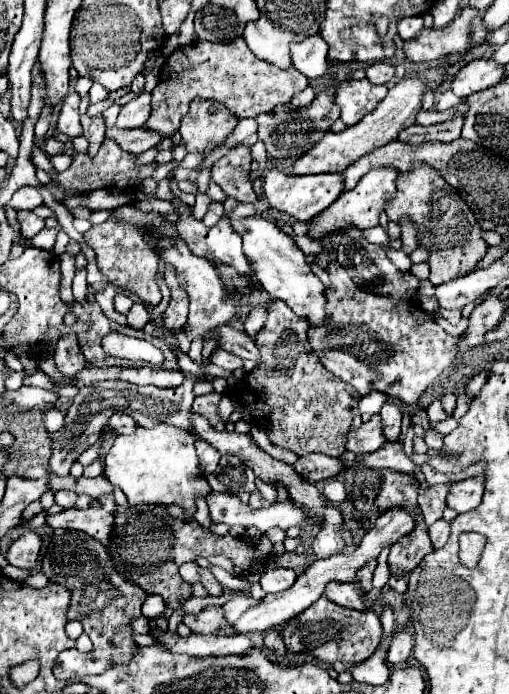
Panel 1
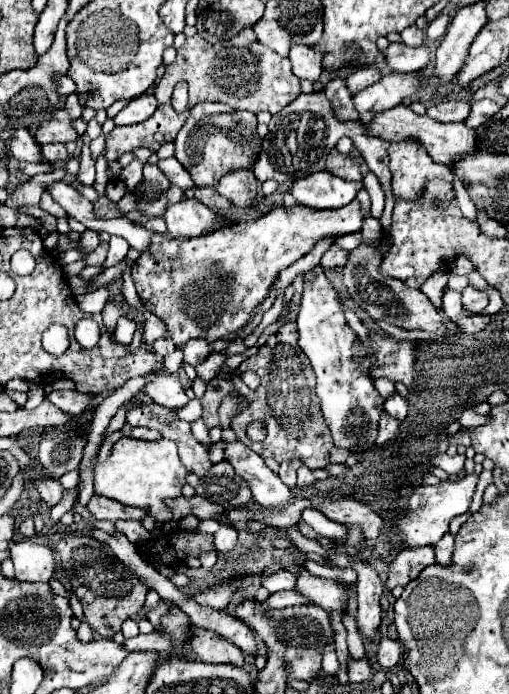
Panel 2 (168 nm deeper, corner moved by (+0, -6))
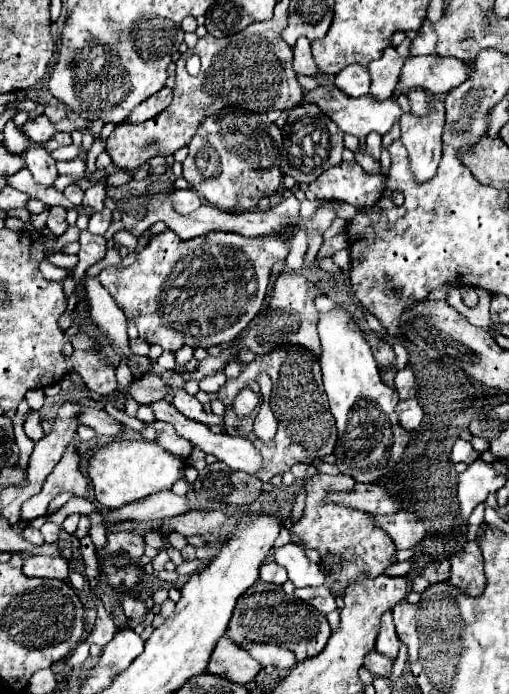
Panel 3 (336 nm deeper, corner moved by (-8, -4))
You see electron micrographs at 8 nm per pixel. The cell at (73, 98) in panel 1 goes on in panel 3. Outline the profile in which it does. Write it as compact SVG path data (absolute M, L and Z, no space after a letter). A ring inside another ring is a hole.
M39 115L39 117L31 119L31 121L27 121L21 127L21 133L27 135L31 141L45 143L45 141L49 141L55 135L55 127L53 127L53 123L45 115Z

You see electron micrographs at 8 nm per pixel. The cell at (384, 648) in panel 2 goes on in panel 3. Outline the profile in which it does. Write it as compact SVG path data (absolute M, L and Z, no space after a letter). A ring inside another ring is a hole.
M371 651L367 657L365 657L365 663L363 663L373 675L379 675L379 677L387 677L391 673L391 667L393 667L393 661L383 657L381 653L377 651Z

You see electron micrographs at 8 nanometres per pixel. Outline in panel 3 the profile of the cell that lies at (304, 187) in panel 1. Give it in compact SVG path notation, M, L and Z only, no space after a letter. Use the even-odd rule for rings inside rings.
M343 161L341 165L325 171L319 179L315 179L309 185L309 191L321 199L341 199L361 209L371 207L381 197L383 187L383 175L369 175L355 161Z

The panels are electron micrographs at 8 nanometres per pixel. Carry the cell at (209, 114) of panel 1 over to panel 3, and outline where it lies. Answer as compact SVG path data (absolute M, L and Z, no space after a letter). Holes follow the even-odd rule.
M215 113L207 117L195 137L191 139L189 155L183 161L183 177L189 185L213 207L225 211L249 211L257 207L259 199L273 197L283 187L283 173L279 163L283 159L283 133L261 113Z

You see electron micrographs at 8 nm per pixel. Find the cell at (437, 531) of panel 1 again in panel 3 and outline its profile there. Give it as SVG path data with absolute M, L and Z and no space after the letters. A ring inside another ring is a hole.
M477 541L465 545L457 557L451 559L451 587L467 593L471 597L479 597L485 589L485 573L483 573L483 555Z

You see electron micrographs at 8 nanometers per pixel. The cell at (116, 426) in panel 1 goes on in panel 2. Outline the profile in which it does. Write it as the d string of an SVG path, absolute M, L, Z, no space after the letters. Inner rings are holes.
M131 427L129 429L129 437L133 439L159 439L159 431L153 431L153 429L145 429L145 427Z

